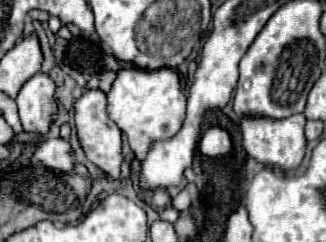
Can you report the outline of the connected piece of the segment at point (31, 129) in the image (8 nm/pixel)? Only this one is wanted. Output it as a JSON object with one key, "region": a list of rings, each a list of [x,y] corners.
{"region":[[[39,72],[29,82],[25,82],[17,96],[19,118],[25,132],[41,136],[49,132],[49,126],[57,114],[53,92],[55,84],[47,74]]]}

